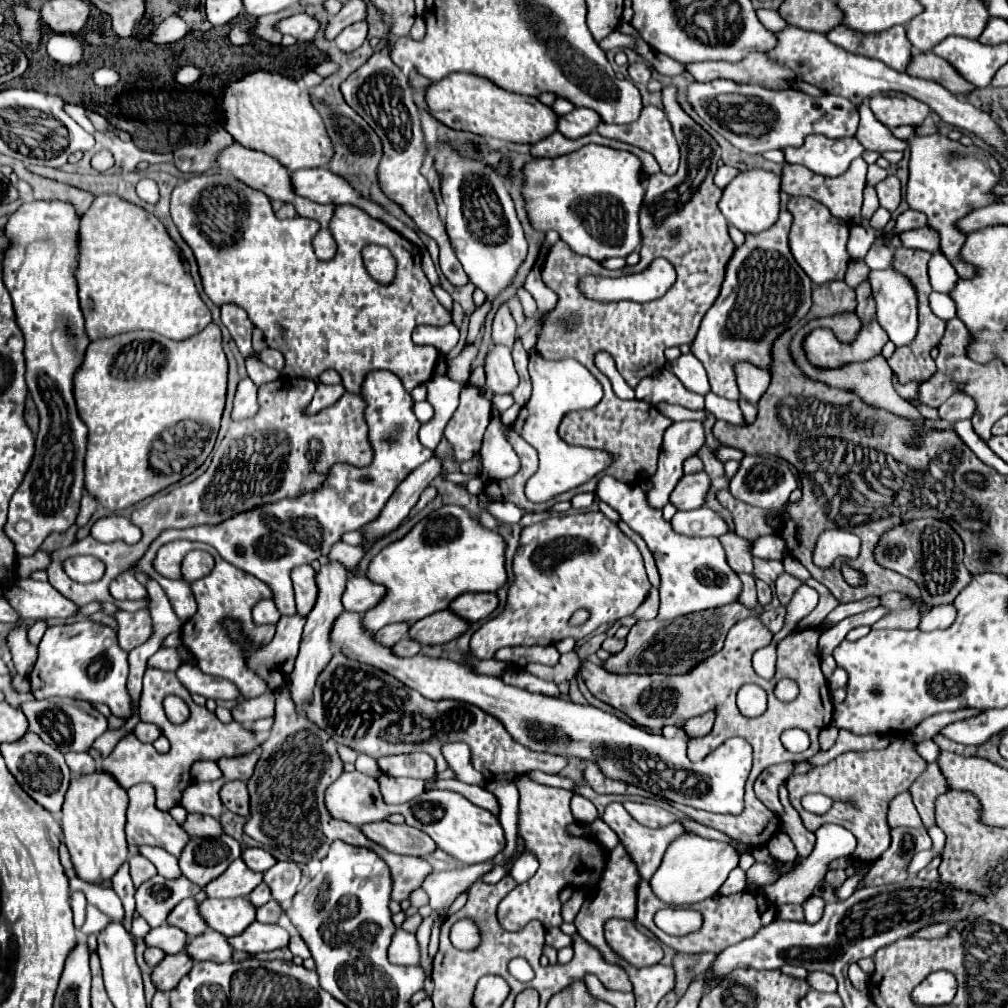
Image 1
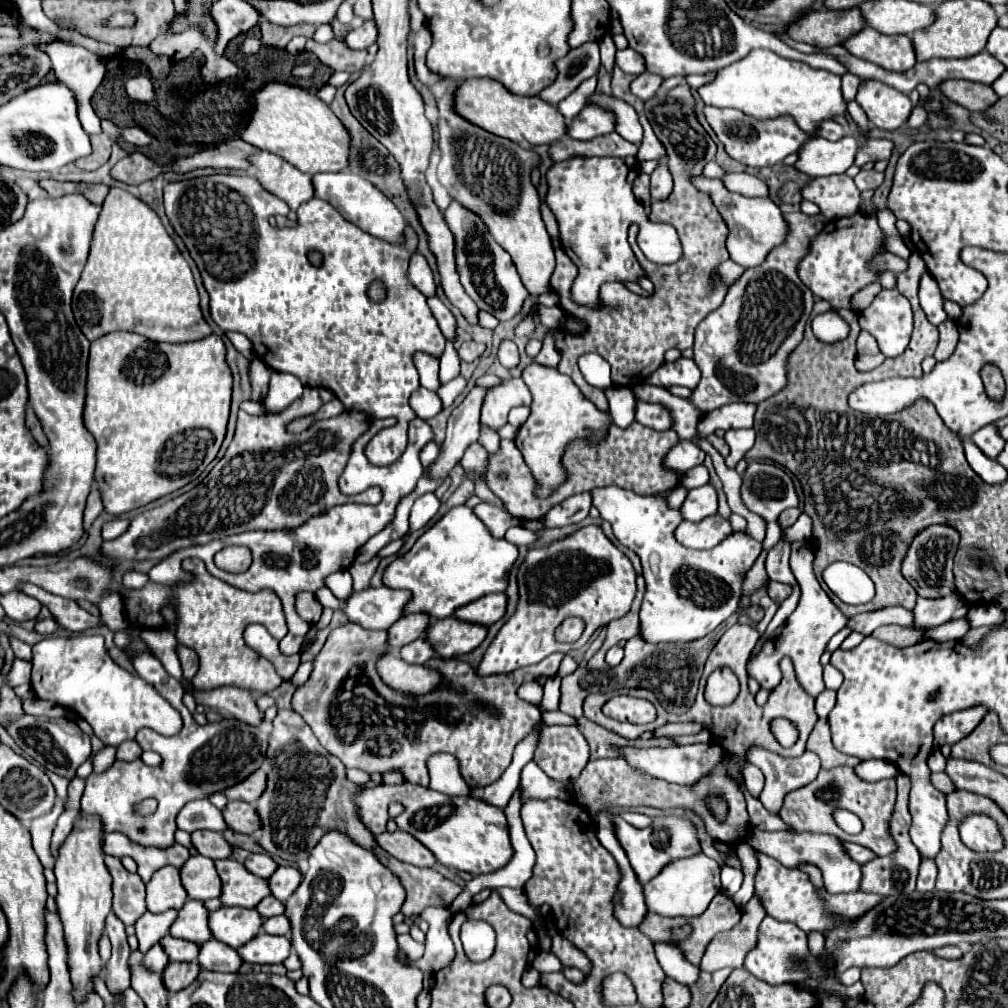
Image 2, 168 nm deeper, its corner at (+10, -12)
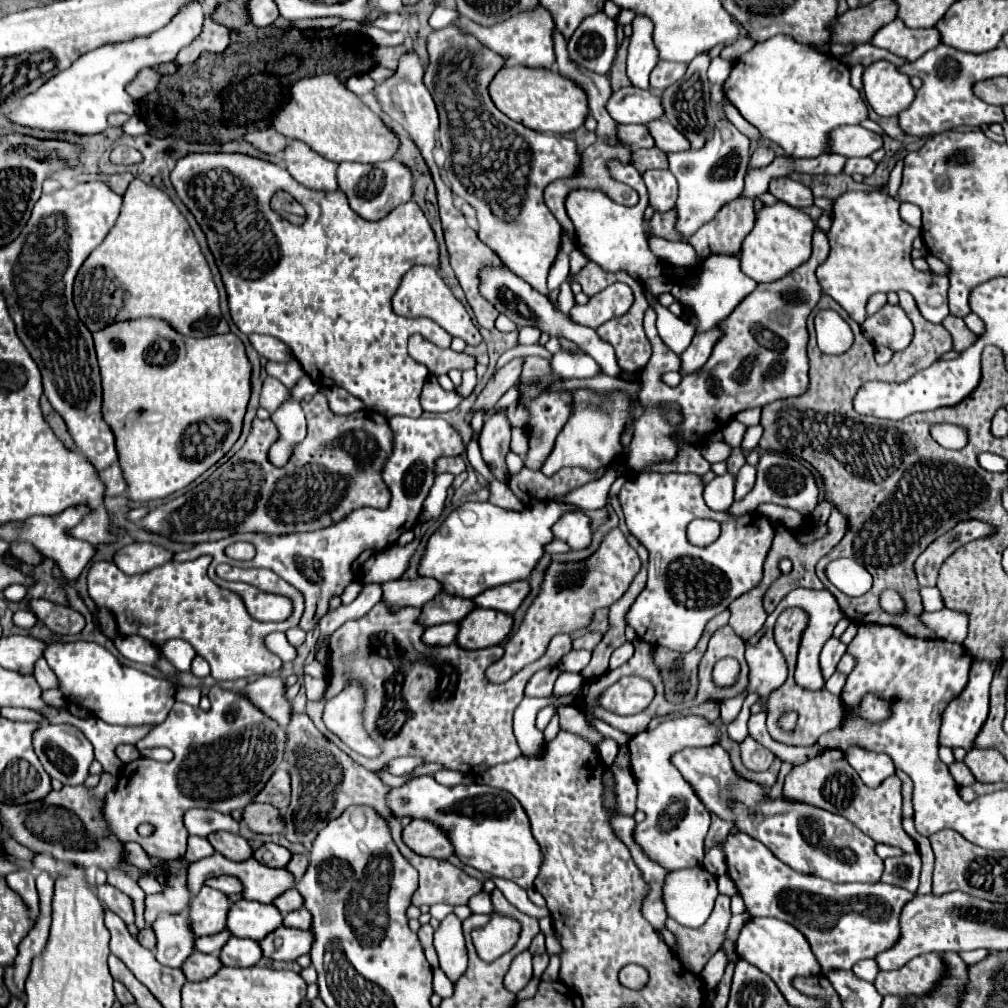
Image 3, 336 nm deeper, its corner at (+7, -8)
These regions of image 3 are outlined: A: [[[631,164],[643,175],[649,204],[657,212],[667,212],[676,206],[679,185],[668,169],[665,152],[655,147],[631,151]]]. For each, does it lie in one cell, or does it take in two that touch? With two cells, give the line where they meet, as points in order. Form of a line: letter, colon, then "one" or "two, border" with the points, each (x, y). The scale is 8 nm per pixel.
A: two, border (667, 169), (653, 168), (647, 170), (643, 175)

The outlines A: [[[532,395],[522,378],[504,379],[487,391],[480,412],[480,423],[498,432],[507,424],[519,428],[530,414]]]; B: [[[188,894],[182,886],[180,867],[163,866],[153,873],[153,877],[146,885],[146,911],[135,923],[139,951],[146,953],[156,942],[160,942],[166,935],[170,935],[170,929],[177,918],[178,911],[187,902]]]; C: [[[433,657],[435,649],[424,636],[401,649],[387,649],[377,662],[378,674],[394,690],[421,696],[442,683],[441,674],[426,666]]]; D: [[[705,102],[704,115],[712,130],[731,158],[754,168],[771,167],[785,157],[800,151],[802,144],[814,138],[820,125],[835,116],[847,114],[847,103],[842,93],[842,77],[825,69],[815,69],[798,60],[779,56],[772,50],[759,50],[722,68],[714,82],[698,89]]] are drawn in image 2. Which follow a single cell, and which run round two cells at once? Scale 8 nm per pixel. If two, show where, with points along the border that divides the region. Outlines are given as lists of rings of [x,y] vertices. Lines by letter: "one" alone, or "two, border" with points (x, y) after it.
A: two, border (529, 407), (525, 405), (515, 406), (507, 415), (508, 423)
B: two, border (146, 911), (154, 913), (166, 909), (177, 911)
C: two, border (400, 649), (398, 653), (405, 661), (425, 665)
D: two, border (706, 105), (735, 108), (760, 120), (768, 120), (786, 115), (791, 117), (811, 137)

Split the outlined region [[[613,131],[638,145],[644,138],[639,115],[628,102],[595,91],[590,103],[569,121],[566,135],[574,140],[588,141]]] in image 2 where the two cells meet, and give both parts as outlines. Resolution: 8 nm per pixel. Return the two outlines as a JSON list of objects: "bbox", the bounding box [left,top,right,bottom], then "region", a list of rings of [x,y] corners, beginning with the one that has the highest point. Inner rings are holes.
[{"bbox":[590,91,643,144],"region":[[[595,91],[590,98],[592,105],[600,105],[603,108],[611,109],[616,117],[614,132],[618,132],[622,138],[634,144],[641,144],[643,140],[643,126],[639,121],[637,111],[628,102],[615,98],[614,96],[602,95]]]},{"bbox":[566,105,616,141],"region":[[[585,105],[579,115],[569,121],[566,135],[578,141],[588,141],[610,134],[616,127],[616,117],[611,109],[600,105]]]}]

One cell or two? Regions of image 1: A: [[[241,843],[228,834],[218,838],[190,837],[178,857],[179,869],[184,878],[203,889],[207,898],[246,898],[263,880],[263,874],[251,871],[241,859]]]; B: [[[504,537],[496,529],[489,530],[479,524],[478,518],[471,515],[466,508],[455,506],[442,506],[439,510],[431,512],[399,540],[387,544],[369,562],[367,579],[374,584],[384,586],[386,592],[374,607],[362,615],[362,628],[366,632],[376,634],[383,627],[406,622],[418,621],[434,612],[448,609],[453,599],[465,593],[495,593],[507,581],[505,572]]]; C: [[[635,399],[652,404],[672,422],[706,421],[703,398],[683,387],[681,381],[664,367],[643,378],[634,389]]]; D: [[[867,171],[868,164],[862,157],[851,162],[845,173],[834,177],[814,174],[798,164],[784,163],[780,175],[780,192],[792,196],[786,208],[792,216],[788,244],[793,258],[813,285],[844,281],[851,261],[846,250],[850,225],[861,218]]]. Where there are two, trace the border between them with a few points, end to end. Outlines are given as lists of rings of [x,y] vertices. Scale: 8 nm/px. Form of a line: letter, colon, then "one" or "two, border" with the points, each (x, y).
A: two, border (240, 857), (237, 857), (226, 870), (211, 879), (203, 888)
B: one
C: two, border (656, 406), (660, 401), (666, 401), (683, 405), (689, 409), (697, 410), (702, 408)
D: two, border (792, 197), (795, 195), (812, 197), (822, 203), (834, 215), (850, 224)

